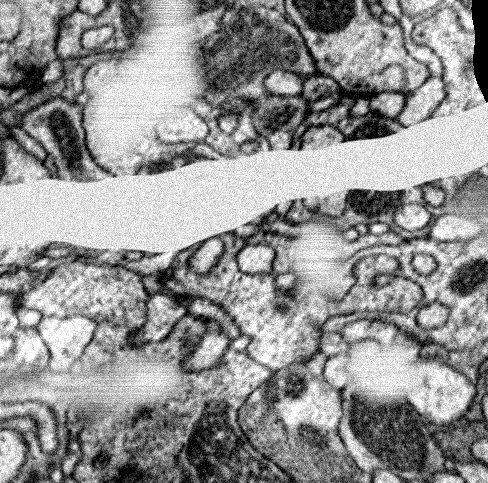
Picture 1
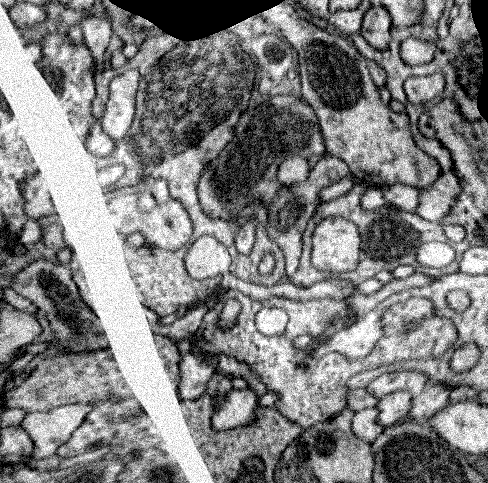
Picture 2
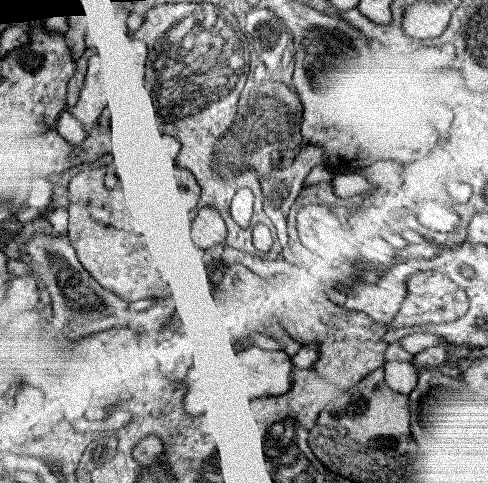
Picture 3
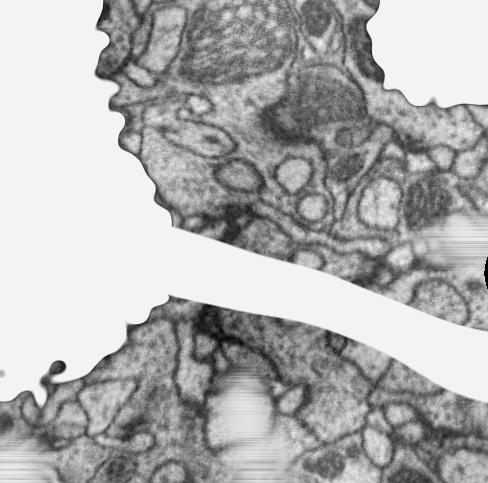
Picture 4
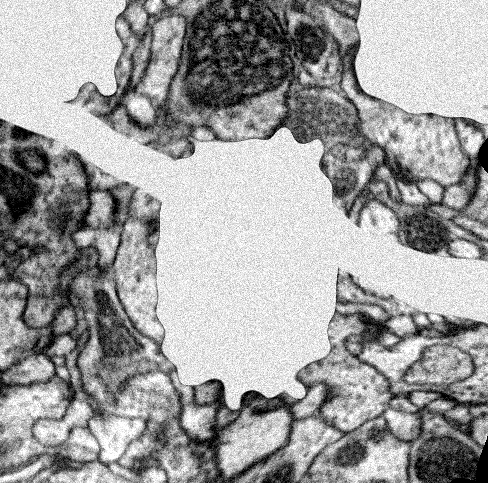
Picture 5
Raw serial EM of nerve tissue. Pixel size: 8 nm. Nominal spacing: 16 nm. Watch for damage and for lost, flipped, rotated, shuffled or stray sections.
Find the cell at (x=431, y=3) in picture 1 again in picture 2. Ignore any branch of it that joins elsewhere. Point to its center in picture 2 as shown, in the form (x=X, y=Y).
(x=421, y=89)

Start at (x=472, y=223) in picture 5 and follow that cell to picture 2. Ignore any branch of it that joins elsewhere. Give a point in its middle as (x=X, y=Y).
(x=454, y=232)

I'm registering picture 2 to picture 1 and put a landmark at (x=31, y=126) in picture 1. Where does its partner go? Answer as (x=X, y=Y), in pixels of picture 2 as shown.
(x=20, y=286)

